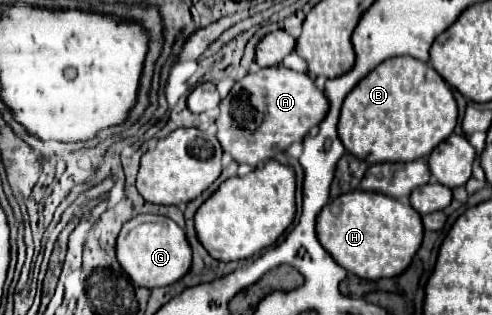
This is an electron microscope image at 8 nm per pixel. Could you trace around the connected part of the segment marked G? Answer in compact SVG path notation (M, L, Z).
M137 215L127 221L117 237L117 259L129 277L147 289L167 287L189 273L193 255L185 231L163 215Z

